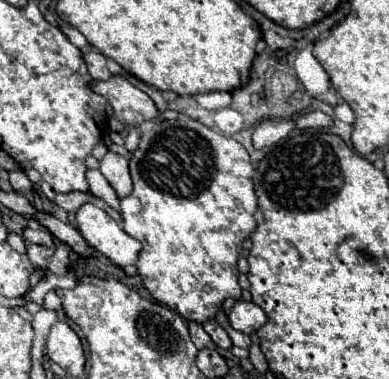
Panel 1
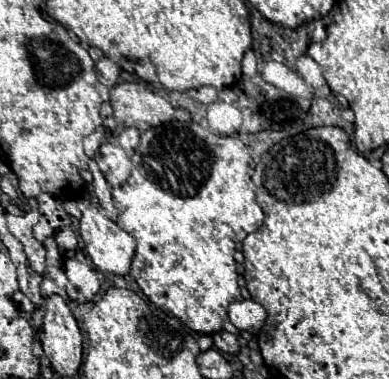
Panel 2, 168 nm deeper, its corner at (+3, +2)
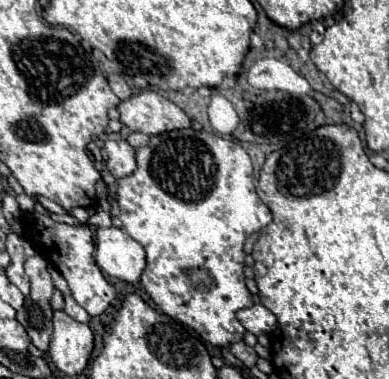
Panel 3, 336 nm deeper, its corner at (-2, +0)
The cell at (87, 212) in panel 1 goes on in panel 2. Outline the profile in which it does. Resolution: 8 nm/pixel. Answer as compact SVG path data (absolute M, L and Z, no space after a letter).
M87 207L79 223L81 239L93 265L103 273L127 275L136 250L136 241L97 207Z

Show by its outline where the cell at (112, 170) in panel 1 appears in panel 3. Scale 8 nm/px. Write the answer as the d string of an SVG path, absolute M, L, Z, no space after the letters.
M106 141L104 145L108 153L106 167L114 175L114 179L128 177L136 171L136 159L134 159L134 149L126 141Z

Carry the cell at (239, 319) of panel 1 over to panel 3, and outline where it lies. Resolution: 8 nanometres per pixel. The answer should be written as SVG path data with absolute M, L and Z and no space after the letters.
M252 305L246 309L240 309L236 313L238 321L244 325L246 331L254 333L254 335L262 335L262 333L270 333L276 329L276 317L272 311L268 311L264 305Z

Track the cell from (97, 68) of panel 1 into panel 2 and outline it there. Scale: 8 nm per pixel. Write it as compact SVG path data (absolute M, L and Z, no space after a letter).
M101 59L99 63L97 63L97 77L99 77L99 81L103 83L103 85L107 85L107 87L115 87L117 83L119 83L119 67L113 63L113 61L109 61L109 59Z

